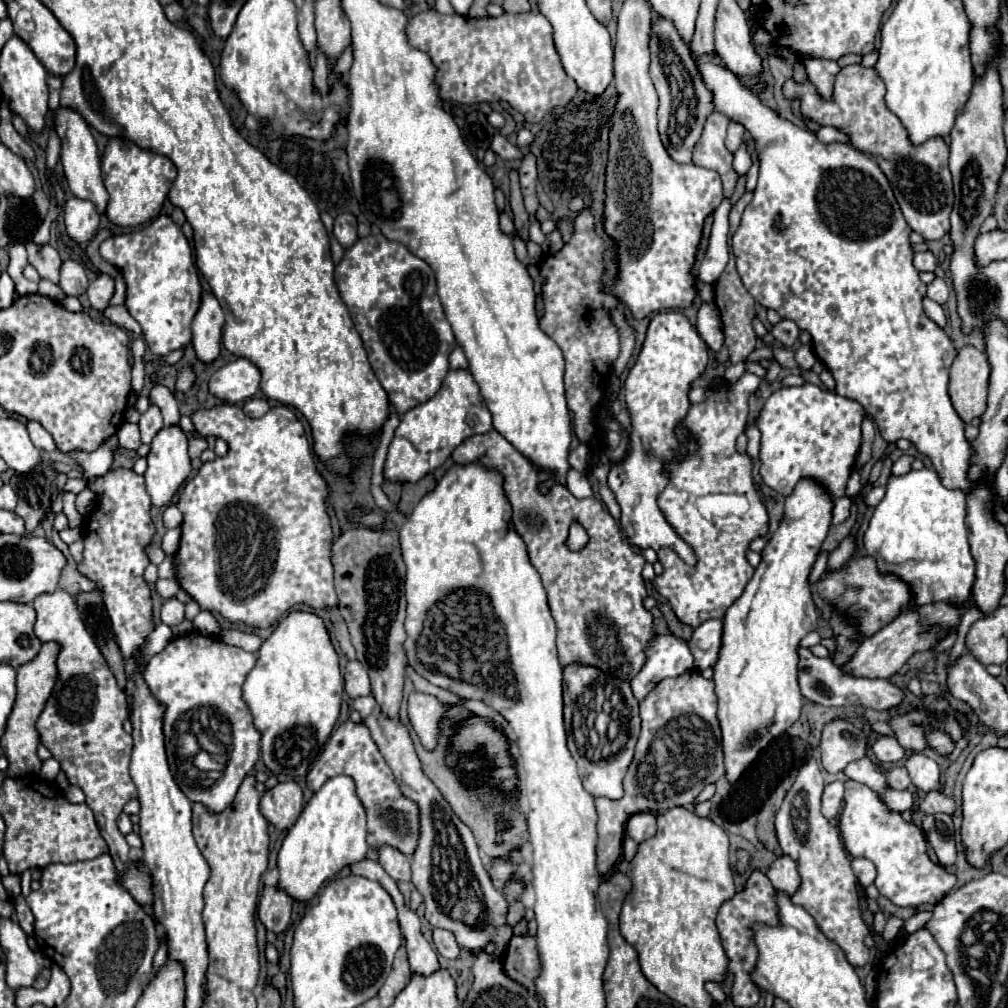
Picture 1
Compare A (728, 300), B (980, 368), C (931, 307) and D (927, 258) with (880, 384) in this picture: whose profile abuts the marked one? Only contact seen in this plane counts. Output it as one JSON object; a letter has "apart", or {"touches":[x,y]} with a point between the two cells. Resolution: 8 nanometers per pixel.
{"A":{"touches":[741,278]},"B":{"touches":[949,394]},"C":{"touches":[928,315]},"D":{"touches":[913,264]}}

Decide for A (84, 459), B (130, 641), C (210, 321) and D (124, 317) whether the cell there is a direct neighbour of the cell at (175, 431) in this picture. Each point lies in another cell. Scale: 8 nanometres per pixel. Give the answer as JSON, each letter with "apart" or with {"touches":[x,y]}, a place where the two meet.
{"A":"apart","B":{"touches":[146,490]},"C":"apart","D":"apart"}

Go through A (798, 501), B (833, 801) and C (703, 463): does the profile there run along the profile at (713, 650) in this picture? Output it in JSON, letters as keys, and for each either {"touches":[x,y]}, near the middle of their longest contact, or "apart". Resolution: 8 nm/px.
{"A":{"touches":[720,642]},"B":"apart","C":{"touches":[707,619]}}

